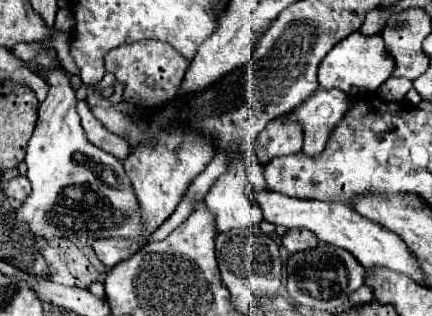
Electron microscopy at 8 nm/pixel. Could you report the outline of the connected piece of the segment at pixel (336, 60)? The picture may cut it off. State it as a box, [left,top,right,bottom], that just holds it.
[319,31,395,95]

